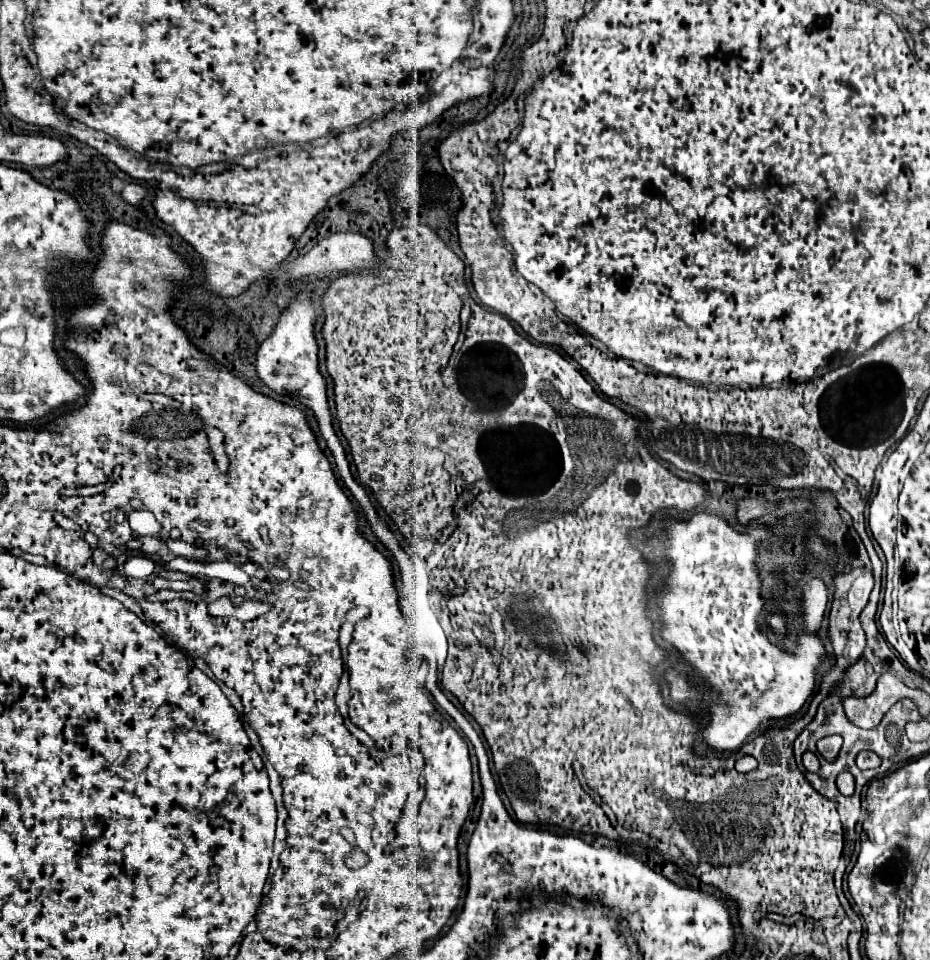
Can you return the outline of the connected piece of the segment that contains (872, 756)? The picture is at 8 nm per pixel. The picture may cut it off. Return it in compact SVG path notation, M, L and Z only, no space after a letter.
M862 751L856 757L856 765L859 769L874 769L881 764L881 759L872 751Z

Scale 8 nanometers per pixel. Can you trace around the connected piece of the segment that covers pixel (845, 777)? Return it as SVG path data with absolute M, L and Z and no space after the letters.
M844 771L844 773L838 775L836 785L838 785L838 789L840 789L842 795L852 795L854 793L854 777L848 771Z

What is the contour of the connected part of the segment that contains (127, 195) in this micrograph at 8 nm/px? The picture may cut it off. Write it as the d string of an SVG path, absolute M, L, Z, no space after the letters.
M128 183L128 185L122 189L122 197L124 197L128 203L136 205L136 203L140 203L140 201L146 197L146 189L144 189L140 183Z

